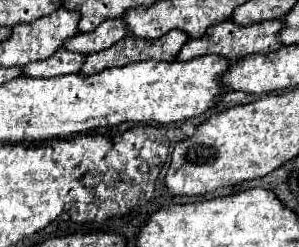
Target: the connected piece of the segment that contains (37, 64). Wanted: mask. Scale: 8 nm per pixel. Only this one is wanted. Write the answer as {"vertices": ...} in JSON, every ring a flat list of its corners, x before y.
{"vertices":[[59,49,59,53,53,53,47,61,33,61,31,65,25,65,23,71,25,77,55,77,55,75,79,73,83,63,85,63,85,55]]}

